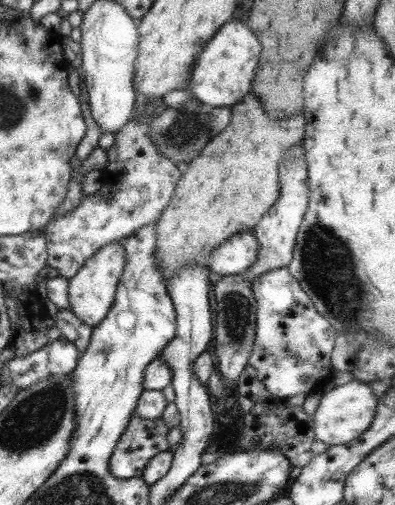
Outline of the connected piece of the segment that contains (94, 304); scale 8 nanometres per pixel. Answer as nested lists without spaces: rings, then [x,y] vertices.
[[[112,242],[100,248],[84,265],[67,280],[69,312],[88,327],[99,324],[112,307],[116,286],[124,267],[124,250],[120,242]]]

